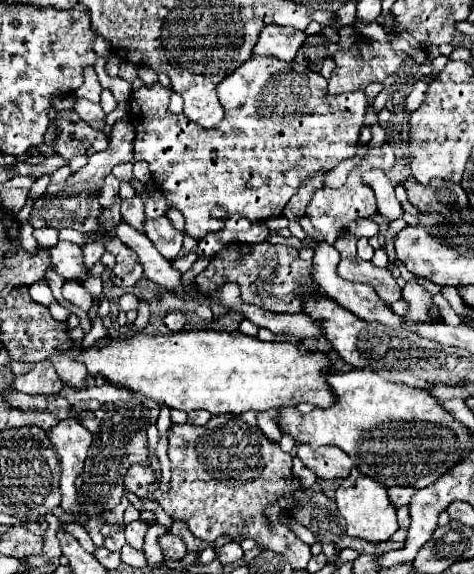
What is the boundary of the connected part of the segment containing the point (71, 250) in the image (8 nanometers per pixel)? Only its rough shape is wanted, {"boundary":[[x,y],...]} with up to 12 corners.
{"boundary":[[70,241],[48,249],[54,269],[66,281],[78,281],[90,269],[82,249]]}

